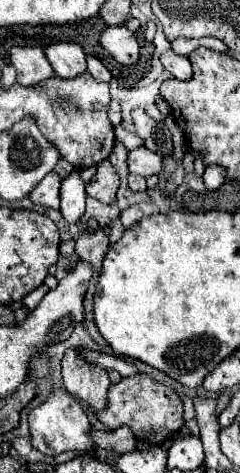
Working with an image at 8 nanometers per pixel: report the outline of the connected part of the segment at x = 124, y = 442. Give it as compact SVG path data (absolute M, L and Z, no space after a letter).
M125 425L117 427L115 431L95 431L93 429L91 437L99 449L111 449L117 453L129 453L137 449L137 439L133 437L131 429L127 429Z

